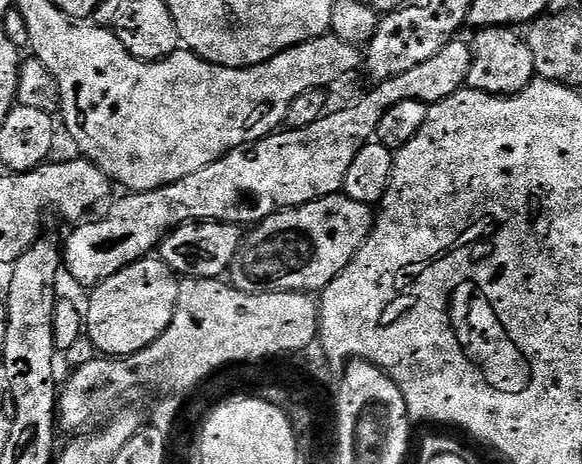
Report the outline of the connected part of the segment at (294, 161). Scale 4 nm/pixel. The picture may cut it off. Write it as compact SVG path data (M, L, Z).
M455 38L450 44L443 46L443 50L435 54L435 58L427 58L427 62L407 70L407 74L399 74L390 80L380 81L362 98L361 104L355 105L354 108L341 108L338 112L330 111L321 116L319 122L311 122L311 126L278 130L273 135L264 136L257 143L250 144L247 148L237 148L233 152L228 152L222 160L211 162L211 166L203 166L203 170L195 170L195 174L187 174L187 178L179 182L171 182L150 192L125 194L122 200L114 199L104 209L105 216L99 217L98 220L89 218L78 223L74 227L77 229L66 238L65 244L63 240L64 271L67 276L69 272L70 278L77 284L96 286L111 278L111 274L119 274L119 270L131 266L136 260L146 259L152 253L149 251L152 248L154 251L161 241L181 224L216 222L256 226L271 214L281 212L285 208L303 206L312 200L338 195L344 189L347 170L351 167L351 162L355 162L355 154L359 154L359 150L363 150L363 146L372 141L378 124L387 110L406 102L428 106L451 98L451 94L466 87L472 65L472 47L466 41L464 44L461 38Z

